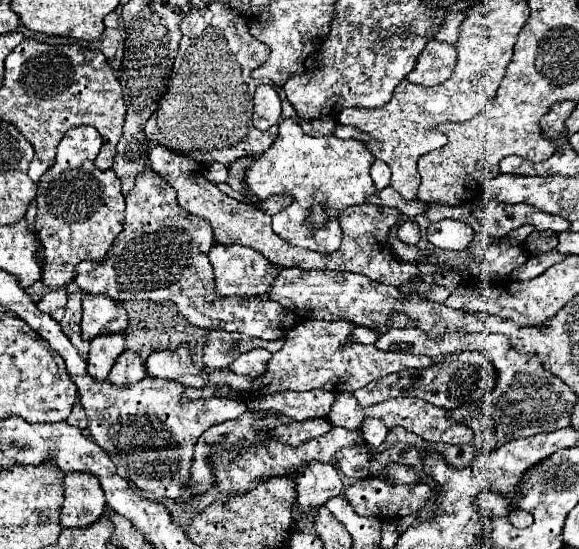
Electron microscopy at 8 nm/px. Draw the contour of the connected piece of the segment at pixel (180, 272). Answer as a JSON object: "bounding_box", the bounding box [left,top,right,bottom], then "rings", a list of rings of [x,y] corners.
{"bounding_box":[75,168,297,340],"rings":[[[145,168],[135,178],[135,188],[129,192],[127,210],[125,210],[125,224],[119,236],[115,238],[115,244],[109,248],[107,256],[101,262],[81,262],[77,264],[75,282],[83,292],[89,294],[105,294],[113,298],[115,302],[125,300],[173,300],[179,306],[179,312],[195,326],[203,328],[217,328],[225,332],[239,332],[253,338],[263,340],[279,340],[285,338],[291,328],[297,324],[297,316],[283,308],[279,302],[269,300],[267,296],[219,296],[215,292],[215,274],[209,262],[209,250],[215,244],[211,226],[207,220],[199,216],[191,216],[187,210],[183,210],[175,200],[175,190],[163,182],[163,176],[159,176],[155,170]]]}

